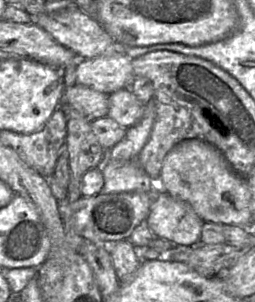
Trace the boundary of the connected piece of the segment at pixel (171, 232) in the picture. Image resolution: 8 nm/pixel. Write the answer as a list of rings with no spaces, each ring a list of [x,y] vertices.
[[[162,190],[153,200],[145,220],[153,235],[179,246],[200,244],[204,221],[192,207]]]

